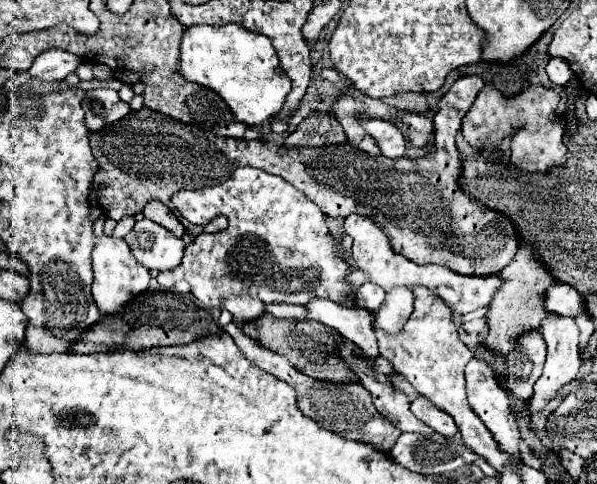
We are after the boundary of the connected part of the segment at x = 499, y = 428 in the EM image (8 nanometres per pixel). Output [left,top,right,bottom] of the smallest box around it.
[465,357,521,461]

